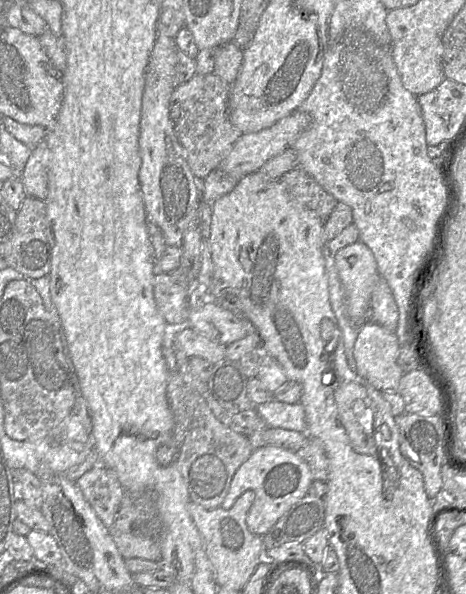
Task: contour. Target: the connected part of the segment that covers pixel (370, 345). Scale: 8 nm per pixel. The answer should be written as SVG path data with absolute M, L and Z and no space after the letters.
M366 321L359 328L354 345L357 373L381 392L399 392L404 372L398 363L401 345L395 331L389 331L373 321Z

